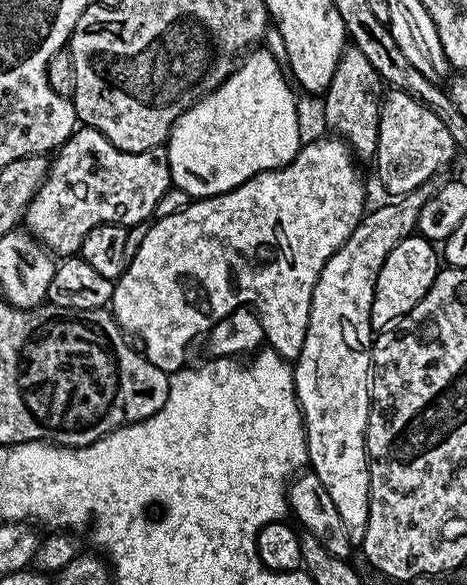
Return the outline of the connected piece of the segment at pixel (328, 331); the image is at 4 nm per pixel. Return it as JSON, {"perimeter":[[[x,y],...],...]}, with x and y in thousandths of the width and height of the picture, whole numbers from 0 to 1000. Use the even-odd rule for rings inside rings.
{"perimeter":[[[940,303],[912,308],[895,321],[887,321],[876,332],[859,332],[846,342],[831,342],[824,352],[805,352],[786,361],[773,373],[767,390],[758,390],[758,397],[749,397],[749,403],[732,417],[732,424],[724,424],[724,431],[715,431],[715,438],[707,438],[707,444],[698,444],[698,451],[690,458],[690,465],[681,472],[681,485],[672,485],[672,499],[664,513],[664,547],[655,561],[655,581],[642,597],[642,607],[630,615],[630,638],[634,641],[634,682],[642,692],[642,703],[651,713],[651,737],[655,738],[655,752],[660,754],[660,797],[666,809],[677,810],[683,821],[707,841],[709,853],[715,855],[717,867],[724,868],[724,879],[732,882],[732,892],[739,896],[741,909],[747,913],[747,923],[754,930],[777,928],[784,916],[784,889],[792,875],[792,807],[788,805],[788,761],[784,759],[784,738],[788,737],[788,699],[797,696],[797,675],[792,672],[792,634],[797,631],[797,588],[801,583],[801,566],[797,562],[797,549],[792,547],[792,526],[801,520],[801,492],[809,479],[809,465],[818,465],[818,451],[827,451],[827,438],[835,438],[835,431],[844,431],[844,424],[852,424],[852,417],[865,407],[884,405],[887,395],[899,383],[899,364],[912,349],[912,342],[921,342],[934,333],[936,325],[946,316]]]}

